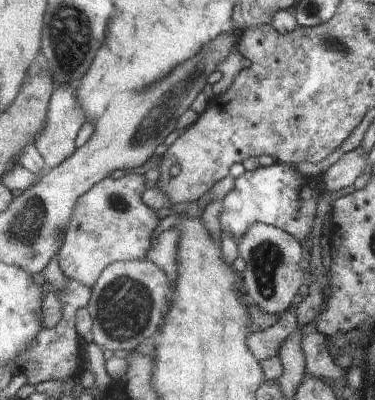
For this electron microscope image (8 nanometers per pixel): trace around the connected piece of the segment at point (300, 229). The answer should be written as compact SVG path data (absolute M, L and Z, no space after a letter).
M285 163L245 171L236 179L234 188L223 200L222 211L218 215L221 229L237 241L244 238L256 222L260 222L284 230L301 243L309 236L310 228L313 228L312 218L316 212L318 188L315 178L313 175L304 175L295 166Z

